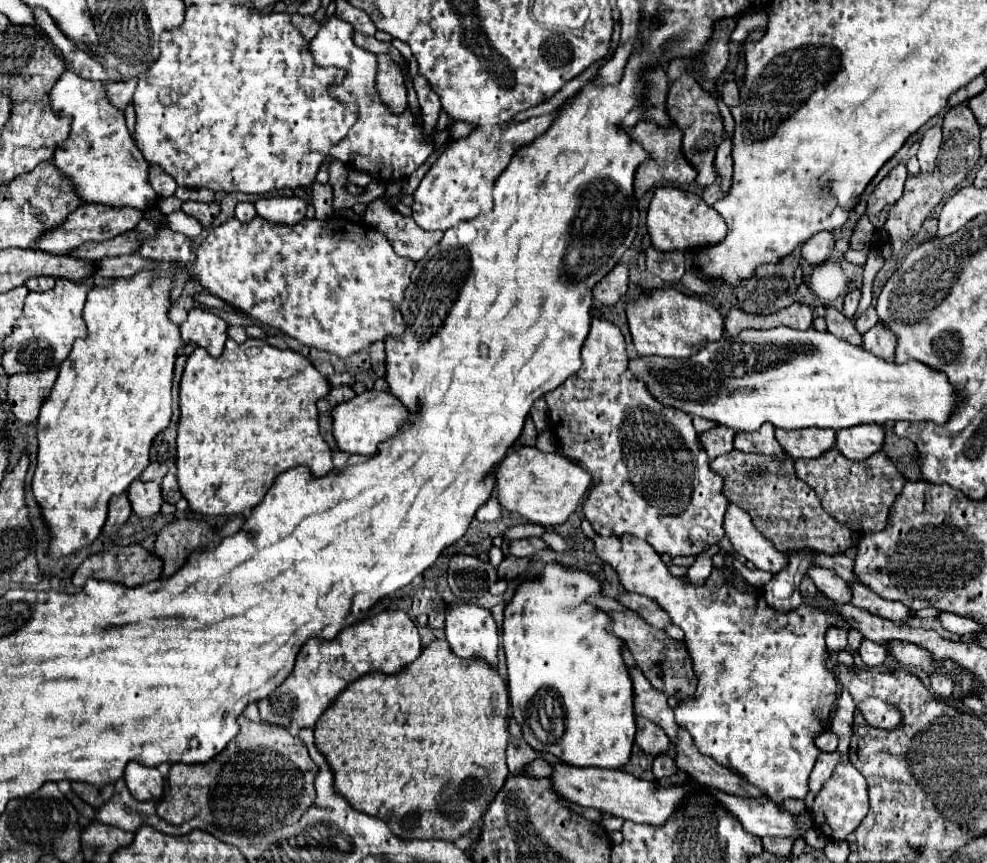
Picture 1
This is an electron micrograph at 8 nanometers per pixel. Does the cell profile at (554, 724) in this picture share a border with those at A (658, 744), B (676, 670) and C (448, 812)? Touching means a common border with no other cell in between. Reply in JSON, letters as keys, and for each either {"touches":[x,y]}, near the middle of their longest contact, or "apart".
{"A":{"touches":[635,729]},"B":{"touches":[609,615]},"C":{"touches":[509,699]}}

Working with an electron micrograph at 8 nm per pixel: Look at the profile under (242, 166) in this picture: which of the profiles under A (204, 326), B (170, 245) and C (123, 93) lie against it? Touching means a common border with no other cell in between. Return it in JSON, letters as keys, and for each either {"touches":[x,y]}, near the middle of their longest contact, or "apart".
{"A":"apart","B":"apart","C":{"touches":[135,88]}}

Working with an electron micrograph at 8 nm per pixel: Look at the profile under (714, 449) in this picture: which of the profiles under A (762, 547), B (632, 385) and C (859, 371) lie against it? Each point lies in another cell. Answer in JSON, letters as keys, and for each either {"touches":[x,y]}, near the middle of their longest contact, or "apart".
{"A":"apart","B":{"touches":[702,447]},"C":{"touches":[726,426]}}

